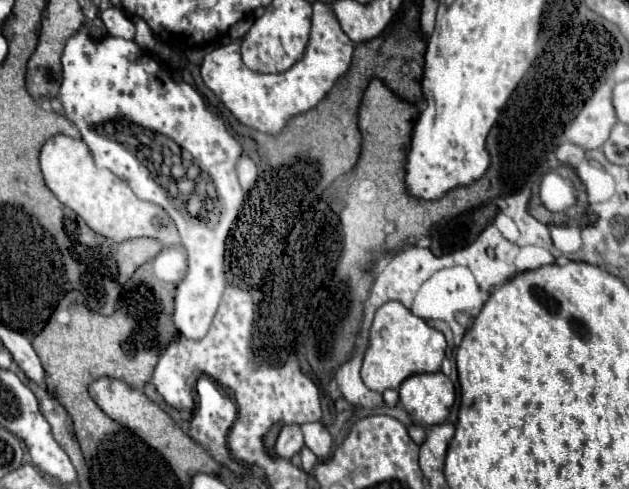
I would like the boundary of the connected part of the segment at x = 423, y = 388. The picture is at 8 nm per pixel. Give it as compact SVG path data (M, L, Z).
M443 372L413 374L399 388L401 406L421 426L435 426L447 420L455 402L455 386Z

